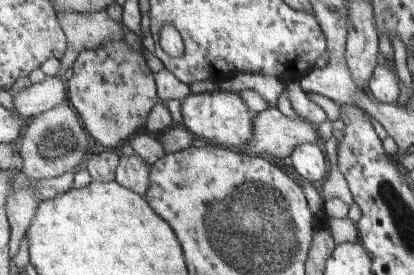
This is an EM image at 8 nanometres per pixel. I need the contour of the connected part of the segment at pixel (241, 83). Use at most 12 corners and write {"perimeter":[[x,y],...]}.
{"perimeter":[[241,73],[221,81],[220,90],[261,96],[279,106],[286,85],[279,77]]}

